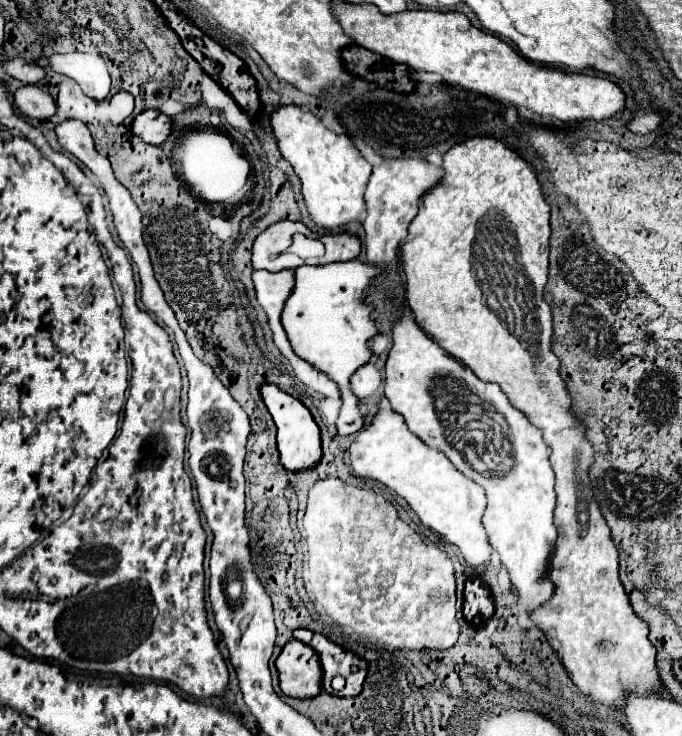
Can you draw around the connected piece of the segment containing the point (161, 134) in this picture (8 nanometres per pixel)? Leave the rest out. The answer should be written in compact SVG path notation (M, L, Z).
M145 110L135 116L133 134L137 134L147 144L161 144L171 132L171 118L161 110Z

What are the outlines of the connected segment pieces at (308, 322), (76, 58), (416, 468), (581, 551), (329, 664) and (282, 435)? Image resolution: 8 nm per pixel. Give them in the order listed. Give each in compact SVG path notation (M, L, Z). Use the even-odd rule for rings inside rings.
M361 260L299 266L295 274L295 288L283 310L283 328L297 356L315 368L321 368L321 372L331 376L341 390L343 406L337 418L339 436L349 436L363 428L365 414L359 410L359 400L349 386L349 378L373 356L369 350L369 340L377 334L377 326L371 318L371 308L363 298L379 274L381 268Z
M55 54L55 56L51 56L49 68L73 78L83 90L107 90L107 94L109 94L111 78L109 78L107 66L101 56L95 56L95 54Z
M387 406L379 408L373 424L365 432L357 434L349 452L351 466L357 476L373 478L393 488L409 502L427 528L459 546L471 566L485 566L489 562L491 546L481 524L481 516L485 512L485 490L463 476L441 450L417 440L417 436L409 432L401 414L395 414Z
M471 138L465 140L461 144L455 144L443 158L443 170L445 170L445 178L433 186L419 204L419 214L413 218L411 226L409 226L409 234L401 244L401 258L403 258L403 270L407 276L407 306L415 318L415 322L421 326L421 330L431 336L447 354L451 354L455 360L463 362L469 370L473 370L473 374L483 380L483 382L495 382L501 386L501 390L507 394L509 402L519 408L533 426L537 426L539 430L543 430L543 436L547 438L547 446L551 448L551 464L557 476L557 484L555 484L555 494L557 494L557 506L553 512L553 522L557 526L557 542L555 542L555 550L551 554L551 566L549 566L549 574L547 578L553 582L553 596L541 604L541 608L535 608L529 618L537 624L537 628L545 634L549 646L557 652L561 664L565 666L565 670L569 672L571 680L575 682L575 686L589 694L595 702L601 702L605 706L617 706L617 702L625 702L627 692L635 690L635 692L647 692L653 688L661 688L661 678L657 676L657 668L653 668L653 656L655 656L655 648L647 638L649 626L633 612L629 598L623 590L623 584L619 580L619 562L617 562L617 548L611 540L611 530L605 522L605 518L601 516L599 504L593 498L593 488L589 482L589 468L593 464L593 446L591 442L585 438L585 426L577 420L575 412L573 412L573 398L565 388L565 380L559 374L559 358L553 354L551 350L551 334L553 334L553 320L551 320L551 308L549 304L543 300L543 288L547 284L547 254L549 254L549 236L551 236L551 226L549 226L549 204L543 198L541 192L541 184L537 180L537 172L535 168L525 162L515 150L507 148L503 142L495 140L495 138Z
M295 630L293 636L305 644L309 644L319 654L319 660L323 664L323 688L329 694L357 696L361 692L363 680L367 676L367 662L361 656L341 648L339 644L331 642L327 636L311 632L311 630ZM335 674L343 676L347 682L341 692L331 688L331 678Z
M271 382L261 384L259 394L261 394L269 414L275 420L277 448L281 452L283 466L291 472L297 472L297 470L303 470L303 468L313 468L321 460L321 440L319 440L319 426L315 424L311 412L303 406L303 402L299 402L297 398L283 392L279 386L275 386Z

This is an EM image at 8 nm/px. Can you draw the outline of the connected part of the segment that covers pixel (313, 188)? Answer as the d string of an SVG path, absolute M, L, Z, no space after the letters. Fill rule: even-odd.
M295 104L277 106L269 120L281 156L293 166L303 182L303 198L313 222L325 230L333 230L347 222L363 220L363 192L371 176L371 164L361 156L351 138L331 132L317 116Z

